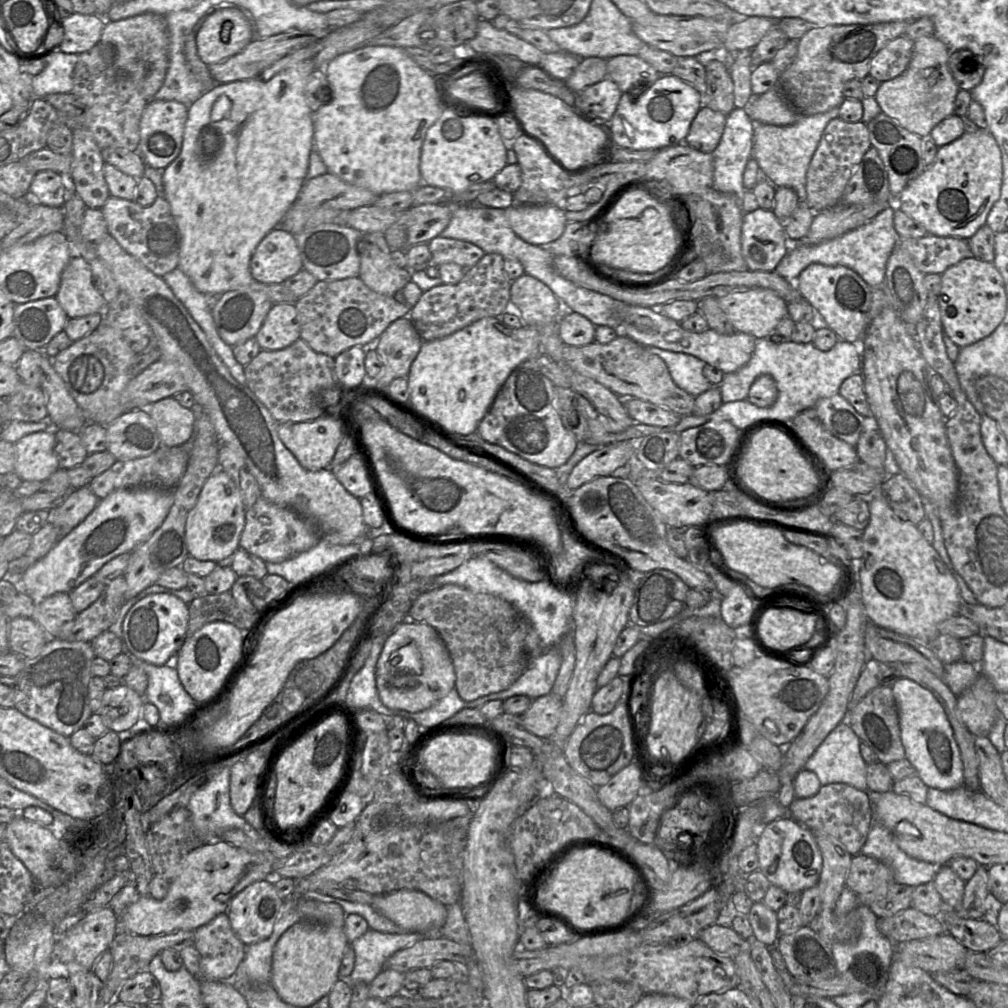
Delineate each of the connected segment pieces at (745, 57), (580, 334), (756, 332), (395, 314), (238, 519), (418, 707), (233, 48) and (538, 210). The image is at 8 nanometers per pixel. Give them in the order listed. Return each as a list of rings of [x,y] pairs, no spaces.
[[[741,50],[736,53],[735,59],[729,65],[729,75],[733,81],[735,108],[742,109],[752,95],[751,74],[750,50]]]
[[[564,310],[564,317],[560,320],[559,336],[568,346],[586,346],[594,342],[595,325],[584,316]]]
[[[736,288],[718,298],[718,303],[735,331],[757,338],[768,338],[771,331],[785,317],[788,317],[787,303],[777,294],[766,289]]]
[[[359,277],[318,281],[307,294],[296,301],[295,307],[300,323],[300,339],[314,351],[333,358],[354,346],[372,346],[392,322],[409,316],[412,308],[407,303],[397,302],[394,297],[372,291]]]
[[[218,469],[204,483],[195,506],[186,519],[185,537],[189,556],[200,561],[222,562],[239,548],[245,526],[245,512],[240,491],[230,476]]]
[[[407,619],[387,637],[376,664],[376,688],[388,708],[419,712],[430,708],[455,688],[450,654],[438,632],[426,623]]]
[[[218,9],[196,32],[197,54],[206,65],[211,65],[237,54],[252,40],[251,23],[239,9]]]
[[[513,204],[505,209],[505,217],[519,238],[535,246],[556,241],[564,232],[567,224],[565,211],[556,205]]]

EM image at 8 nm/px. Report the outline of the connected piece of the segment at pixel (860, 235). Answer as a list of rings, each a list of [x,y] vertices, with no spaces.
[[[887,207],[867,223],[837,238],[817,245],[798,245],[786,253],[774,272],[789,283],[795,283],[800,273],[810,264],[845,266],[858,273],[871,288],[880,288],[885,282],[888,258],[899,240],[900,236],[894,227],[894,209]]]

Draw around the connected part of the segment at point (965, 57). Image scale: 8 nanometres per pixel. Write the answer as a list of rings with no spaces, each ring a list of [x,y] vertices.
[[[967,49],[951,51],[949,69],[959,88],[971,91],[983,79],[986,70],[984,56]]]

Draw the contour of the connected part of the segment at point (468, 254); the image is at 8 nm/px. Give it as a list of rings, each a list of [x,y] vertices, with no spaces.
[[[438,236],[429,243],[431,266],[453,262],[464,269],[473,267],[486,253],[478,246],[452,238]]]

